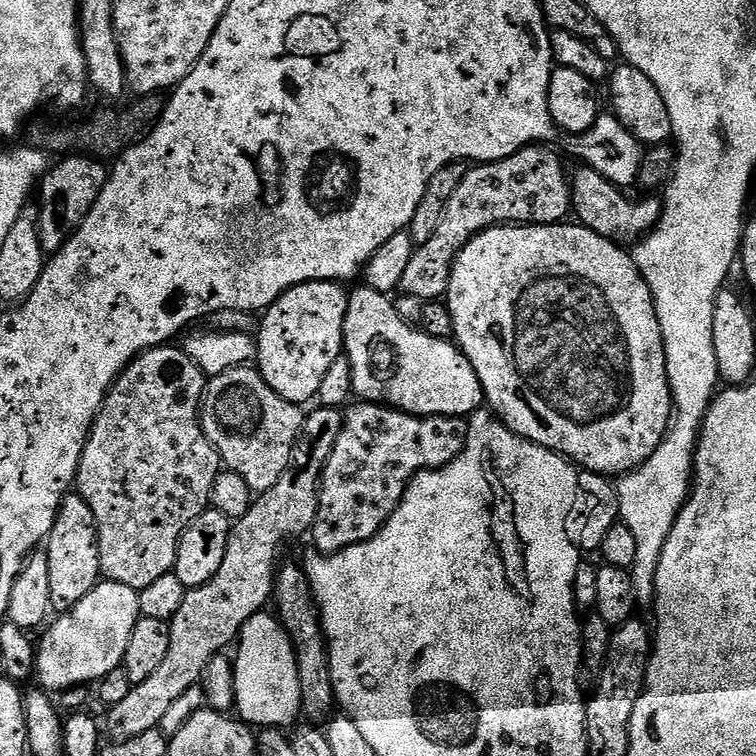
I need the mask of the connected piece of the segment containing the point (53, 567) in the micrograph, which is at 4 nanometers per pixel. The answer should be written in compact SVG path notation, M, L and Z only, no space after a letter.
M79 494L65 496L56 515L52 532L46 541L48 565L50 566L50 598L52 607L63 614L73 608L96 584L101 583L100 575L100 543L98 530L94 522L94 510L86 506Z

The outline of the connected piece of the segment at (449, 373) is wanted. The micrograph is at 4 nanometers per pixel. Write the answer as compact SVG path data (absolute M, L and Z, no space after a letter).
M358 286L351 289L348 298L348 318L344 322L344 351L343 355L348 357L352 367L352 391L361 401L369 404L383 404L390 408L395 408L397 412L408 412L411 416L459 416L461 418L471 417L472 413L481 411L485 403L484 391L478 382L478 374L474 374L474 366L465 358L463 352L451 339L440 339L437 336L429 335L419 327L407 324L399 317L395 303L391 299L387 300L385 293L378 288L368 288Z

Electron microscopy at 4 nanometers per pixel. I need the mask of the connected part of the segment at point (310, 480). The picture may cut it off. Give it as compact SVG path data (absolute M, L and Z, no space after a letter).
M323 406L317 407L317 412L308 412L304 418L304 427L300 429L300 436L296 440L296 445L292 448L292 461L289 462L288 468L282 474L282 478L278 478L278 482L274 482L274 486L270 486L270 490L259 493L252 501L252 508L247 512L240 520L235 521L232 524L232 533L228 539L228 545L226 546L226 558L222 558L222 566L218 566L218 574L214 574L214 578L210 578L210 582L206 582L201 588L190 588L185 591L184 601L182 606L178 606L178 614L174 614L174 618L170 622L172 625L172 633L170 634L170 650L166 653L166 658L158 666L158 670L154 670L154 674L150 674L150 678L146 678L146 682L141 684L133 684L130 694L126 694L125 700L118 702L117 704L111 705L107 709L108 712L108 728L106 724L106 732L112 735L113 741L119 742L121 740L129 740L134 738L138 734L146 734L147 732L154 732L160 728L162 718L166 718L167 712L170 710L170 706L174 706L174 702L178 702L178 698L182 698L182 694L186 694L186 690L197 687L201 683L200 679L204 676L204 671L208 668L208 663L223 650L224 647L235 645L236 637L240 635L242 626L248 621L251 616L258 614L259 612L265 611L266 605L264 604L273 599L274 589L276 587L276 578L274 573L277 571L278 565L281 563L280 560L280 547L287 542L291 536L300 536L309 531L316 517L316 511L320 505L320 494L318 491L318 485L320 483L320 475L324 472L326 462L330 458L330 454L334 450L334 444L338 442L338 434L342 434L342 426L344 425L344 416L342 415L341 409L339 408L326 408Z

